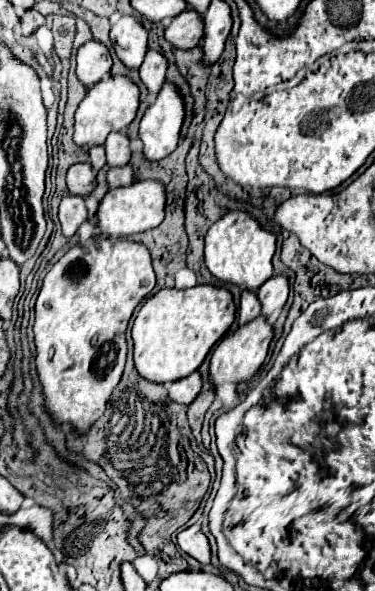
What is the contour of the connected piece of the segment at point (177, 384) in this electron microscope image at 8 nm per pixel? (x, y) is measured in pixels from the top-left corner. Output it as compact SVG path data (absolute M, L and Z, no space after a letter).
M194 371L192 375L170 383L170 385L168 385L168 395L170 395L176 403L190 405L190 403L198 397L200 389L202 389L202 375L200 375L200 371Z

